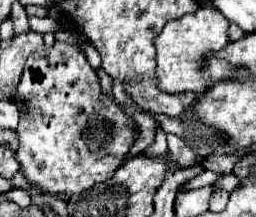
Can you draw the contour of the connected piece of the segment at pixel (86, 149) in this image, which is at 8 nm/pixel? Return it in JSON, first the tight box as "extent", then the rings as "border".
{"extent":[17,42,135,196],"border":[[[55,42],[53,46],[41,46],[27,58],[17,90],[17,102],[21,112],[21,122],[17,126],[17,160],[23,176],[43,192],[65,192],[67,196],[73,196],[93,184],[109,180],[135,142],[131,130],[133,118],[123,114],[123,110],[101,92],[95,70],[75,44]]]}

